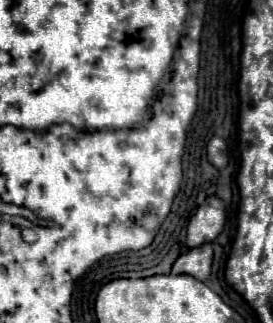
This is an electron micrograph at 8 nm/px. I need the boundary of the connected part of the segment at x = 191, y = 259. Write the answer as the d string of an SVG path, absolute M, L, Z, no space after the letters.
M211 244L191 248L187 254L181 254L175 260L171 274L189 274L189 276L205 282L211 272L211 260L213 260Z

